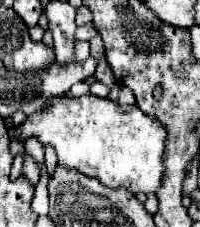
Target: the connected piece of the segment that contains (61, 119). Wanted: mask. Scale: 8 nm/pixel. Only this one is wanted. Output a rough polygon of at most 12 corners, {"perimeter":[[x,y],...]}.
{"perimeter":[[91,93],[17,129],[111,189],[161,189],[167,129]]}

